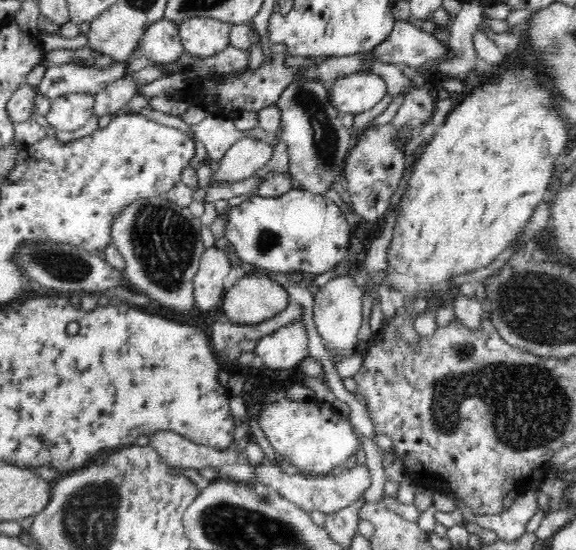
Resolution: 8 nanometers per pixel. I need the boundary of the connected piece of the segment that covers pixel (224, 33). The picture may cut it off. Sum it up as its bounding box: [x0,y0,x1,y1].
[179,16,232,59]

